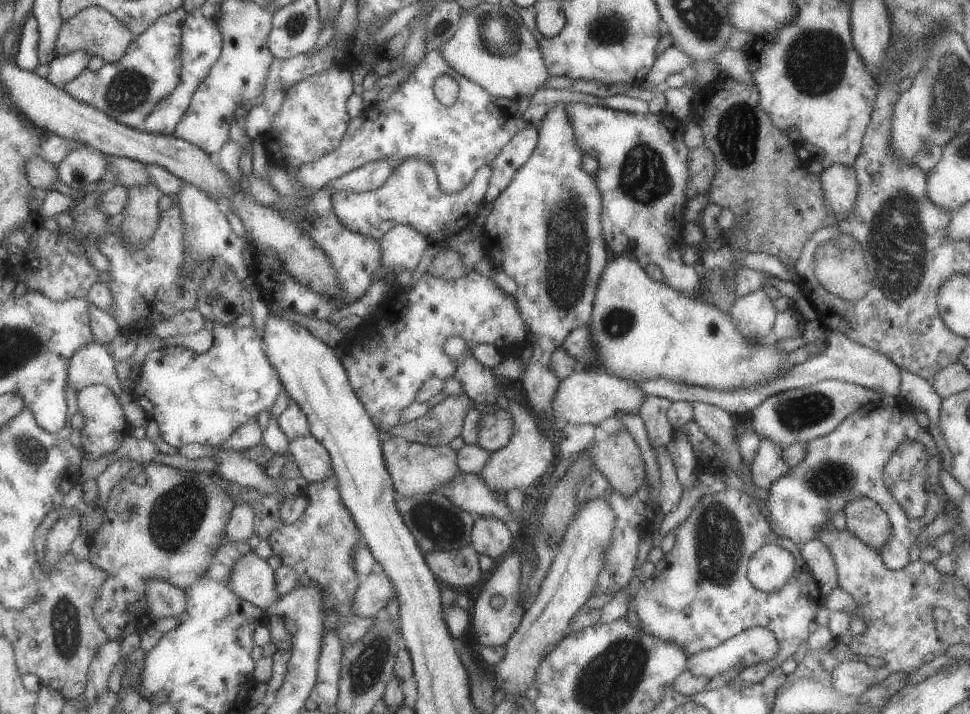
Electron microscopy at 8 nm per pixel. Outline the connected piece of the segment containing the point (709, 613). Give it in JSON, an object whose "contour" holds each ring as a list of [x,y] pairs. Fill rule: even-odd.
{"contour":[[[729,488],[703,494],[694,504],[689,516],[673,529],[674,544],[671,550],[663,553],[654,564],[650,577],[643,578],[638,585],[632,587],[627,605],[627,611],[635,612],[635,616],[639,619],[641,631],[661,641],[676,644],[687,657],[696,652],[715,648],[742,630],[751,627],[767,628],[778,642],[777,654],[769,663],[759,662],[743,668],[730,682],[730,687],[735,690],[743,685],[751,686],[761,682],[771,669],[780,668],[782,662],[788,659],[799,644],[808,637],[811,621],[814,620],[820,604],[823,604],[817,581],[801,558],[800,548],[792,540],[776,537],[768,521],[759,513],[755,501],[755,498],[747,493]],[[769,544],[784,548],[794,556],[792,576],[775,593],[757,590],[751,586],[746,577],[746,564],[751,555],[763,545]]]}

